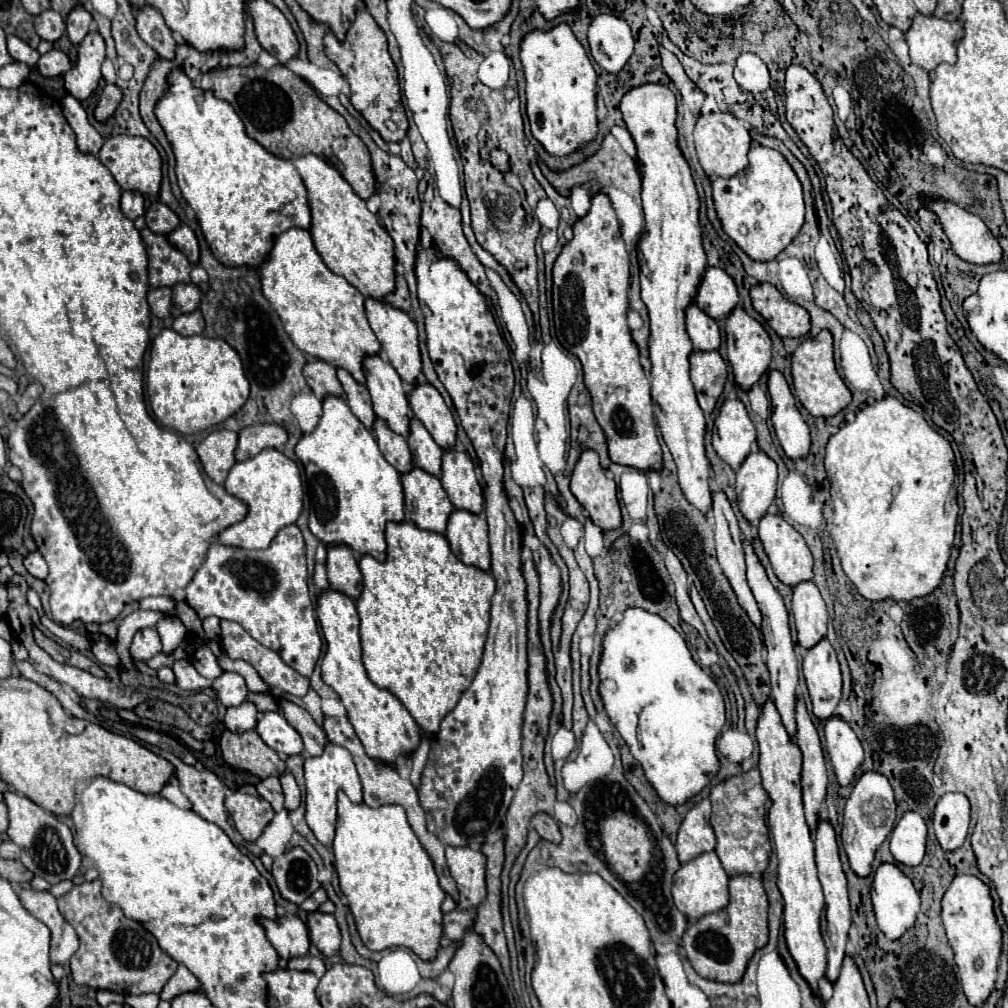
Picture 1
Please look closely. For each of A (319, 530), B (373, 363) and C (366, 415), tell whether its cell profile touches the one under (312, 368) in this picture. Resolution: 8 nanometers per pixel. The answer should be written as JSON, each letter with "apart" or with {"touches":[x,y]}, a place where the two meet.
{"A":{"touches":[332,395]},"B":"apart","C":{"touches":[339,382]}}

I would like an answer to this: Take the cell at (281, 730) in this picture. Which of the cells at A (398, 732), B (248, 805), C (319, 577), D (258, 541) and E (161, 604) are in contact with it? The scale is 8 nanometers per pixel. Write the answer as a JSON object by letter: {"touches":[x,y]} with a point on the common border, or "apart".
{"A":"apart","B":"apart","C":"apart","D":"apart","E":"apart"}

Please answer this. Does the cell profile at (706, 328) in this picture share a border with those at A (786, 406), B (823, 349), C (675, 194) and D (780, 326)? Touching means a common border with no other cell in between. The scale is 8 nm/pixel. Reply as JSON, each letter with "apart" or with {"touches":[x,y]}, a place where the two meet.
{"A":"apart","B":"apart","C":{"touches":[685,327]},"D":"apart"}

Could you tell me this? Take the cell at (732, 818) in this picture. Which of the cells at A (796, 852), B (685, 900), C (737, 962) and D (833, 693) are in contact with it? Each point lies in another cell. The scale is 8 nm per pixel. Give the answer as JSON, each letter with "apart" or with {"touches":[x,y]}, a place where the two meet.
{"A":{"touches":[767,806]},"B":{"touches":[721,863]},"C":{"touches":[745,873]},"D":"apart"}

